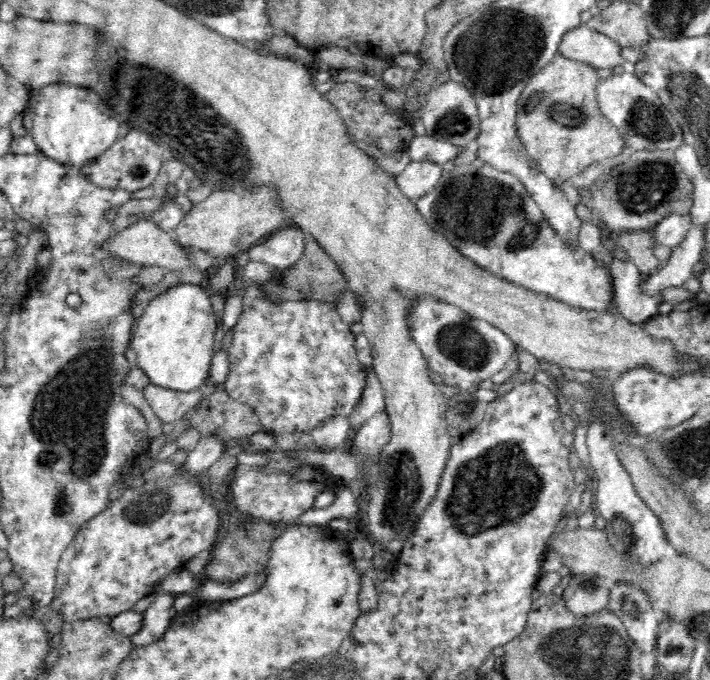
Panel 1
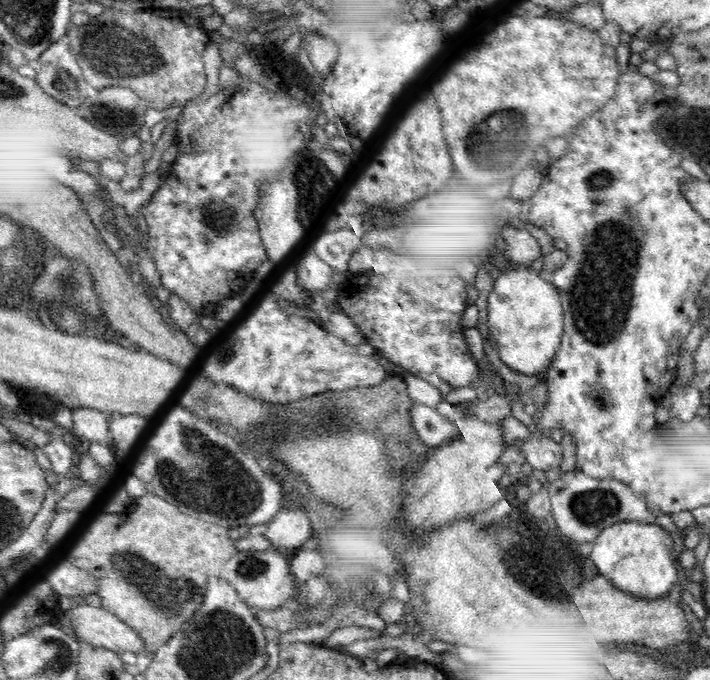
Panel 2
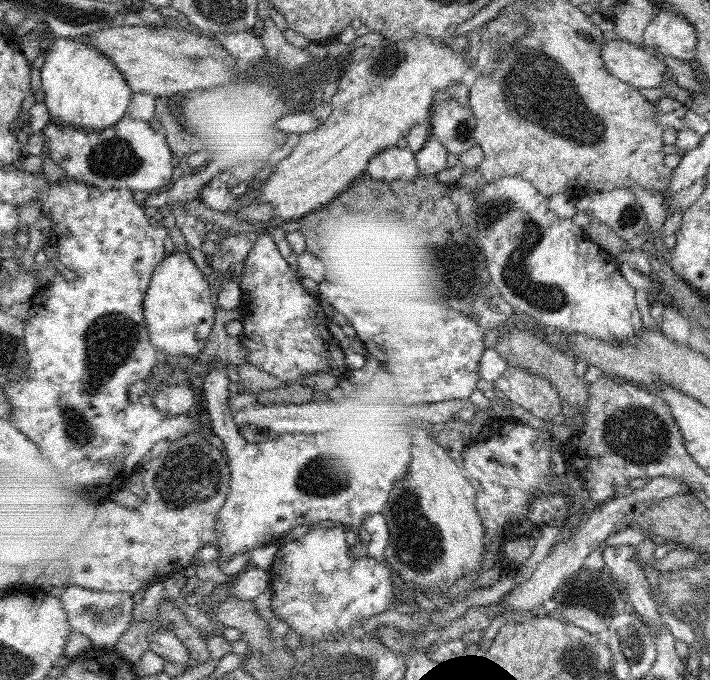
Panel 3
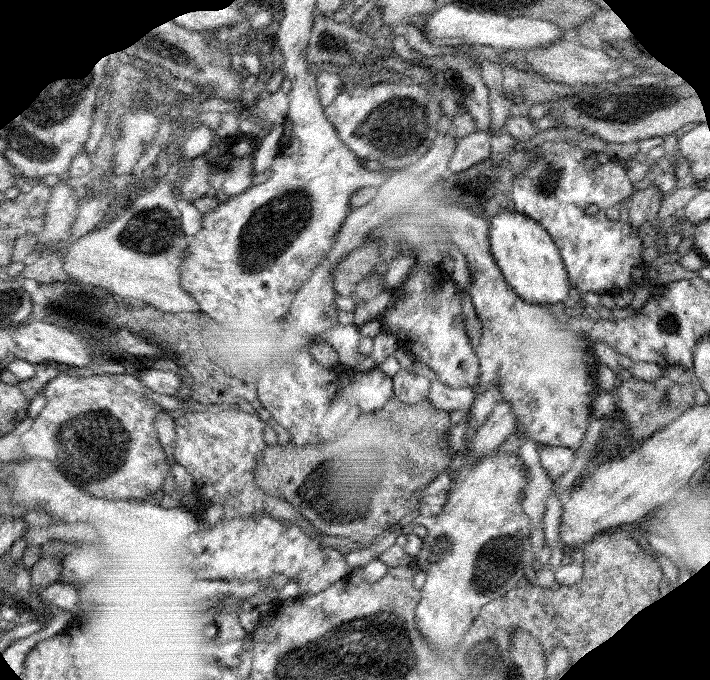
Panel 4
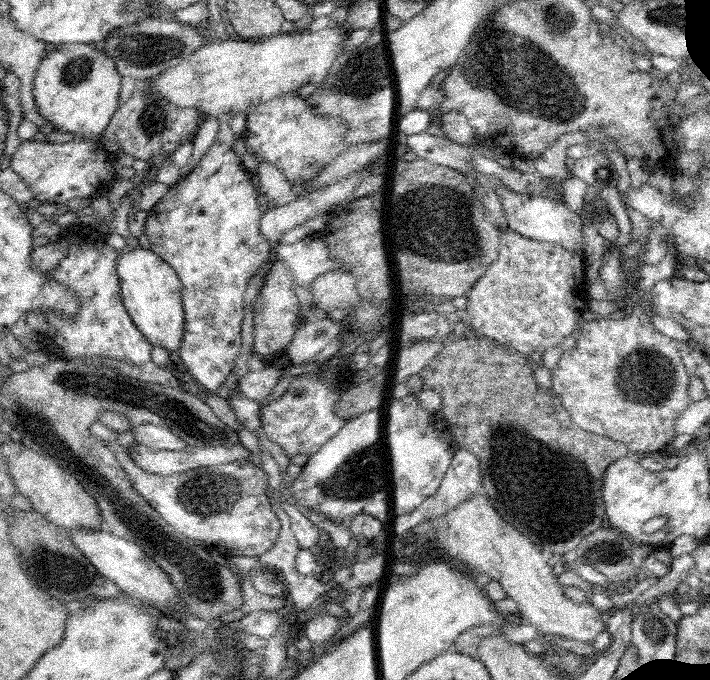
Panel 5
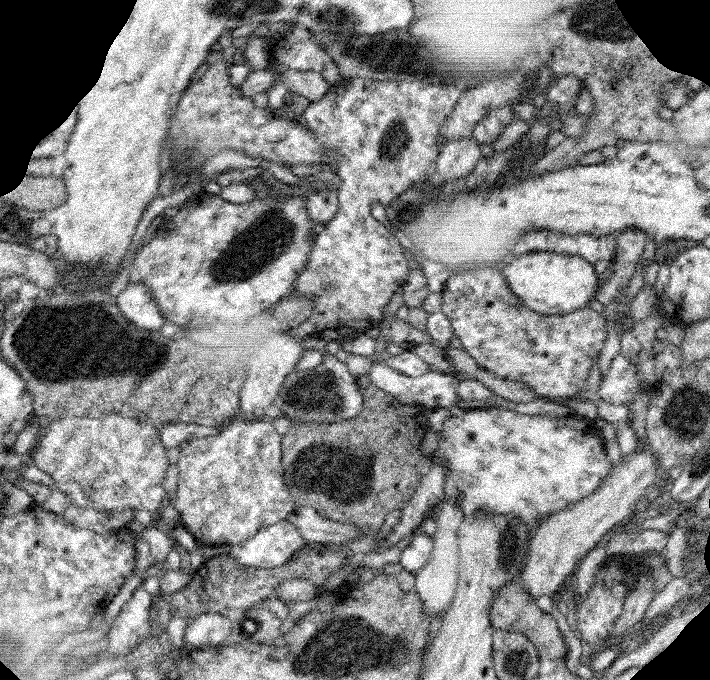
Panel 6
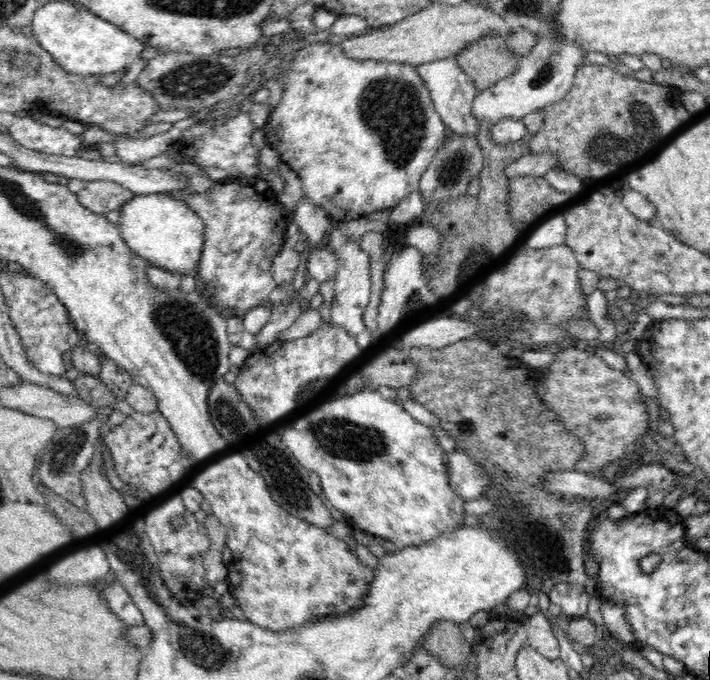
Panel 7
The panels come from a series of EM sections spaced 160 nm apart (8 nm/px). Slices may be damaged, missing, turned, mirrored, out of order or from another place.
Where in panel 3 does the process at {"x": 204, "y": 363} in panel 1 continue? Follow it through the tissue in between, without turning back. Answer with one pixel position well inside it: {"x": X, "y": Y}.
{"x": 179, "y": 309}

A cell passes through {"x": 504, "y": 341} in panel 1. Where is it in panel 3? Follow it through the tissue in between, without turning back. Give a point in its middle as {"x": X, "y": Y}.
{"x": 435, "y": 354}

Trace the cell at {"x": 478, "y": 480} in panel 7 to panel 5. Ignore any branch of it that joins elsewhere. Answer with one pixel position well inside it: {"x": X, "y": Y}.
{"x": 464, "y": 480}

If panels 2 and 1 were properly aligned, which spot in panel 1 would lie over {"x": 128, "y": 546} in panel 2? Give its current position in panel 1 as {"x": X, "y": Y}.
{"x": 583, "y": 143}

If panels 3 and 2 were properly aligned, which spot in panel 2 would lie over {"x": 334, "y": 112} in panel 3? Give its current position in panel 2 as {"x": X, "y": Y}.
{"x": 394, "y": 589}

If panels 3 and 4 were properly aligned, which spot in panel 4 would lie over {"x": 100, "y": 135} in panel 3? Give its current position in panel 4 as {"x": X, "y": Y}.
{"x": 683, "y": 326}

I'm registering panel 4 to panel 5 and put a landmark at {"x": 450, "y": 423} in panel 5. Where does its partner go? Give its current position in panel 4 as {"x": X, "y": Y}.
{"x": 201, "y": 323}

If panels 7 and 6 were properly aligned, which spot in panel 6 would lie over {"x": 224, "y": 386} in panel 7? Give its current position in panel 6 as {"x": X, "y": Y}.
{"x": 411, "y": 240}

